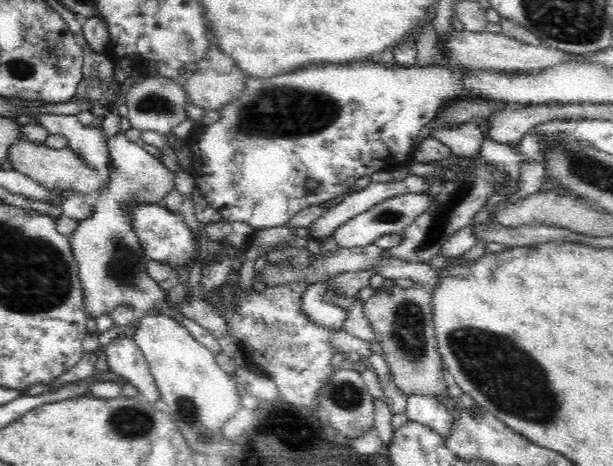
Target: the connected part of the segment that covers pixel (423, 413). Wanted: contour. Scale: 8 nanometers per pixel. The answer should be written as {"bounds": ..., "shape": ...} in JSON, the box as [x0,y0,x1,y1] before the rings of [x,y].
{"bounds":[405,395,452,440],"shape":[[[411,395],[408,397],[405,413],[407,420],[435,429],[444,440],[449,436],[452,418],[442,400],[425,395]]]}

